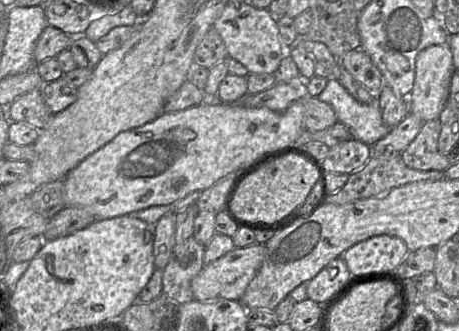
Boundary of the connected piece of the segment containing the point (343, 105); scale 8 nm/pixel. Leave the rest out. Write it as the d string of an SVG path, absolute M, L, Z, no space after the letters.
M328 79L325 89L317 98L333 108L337 121L349 128L352 139L369 147L391 131L382 120L376 94L369 104L360 103L337 79Z

